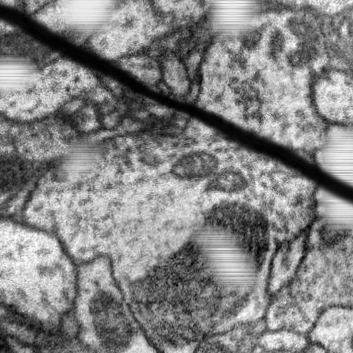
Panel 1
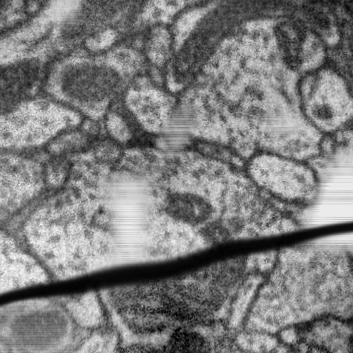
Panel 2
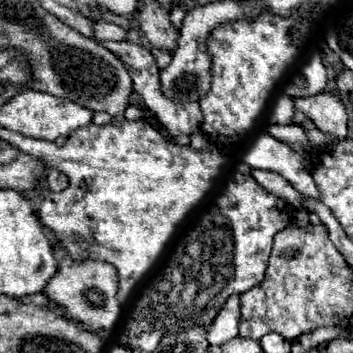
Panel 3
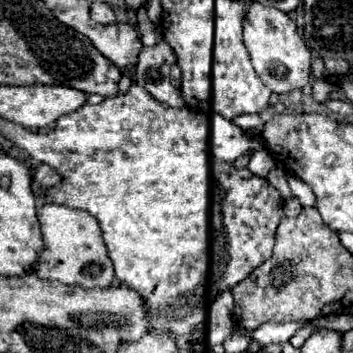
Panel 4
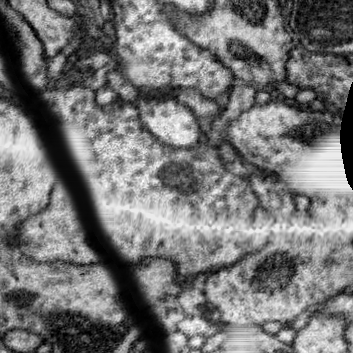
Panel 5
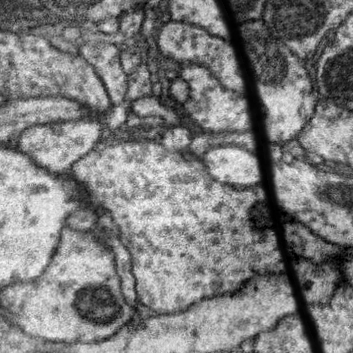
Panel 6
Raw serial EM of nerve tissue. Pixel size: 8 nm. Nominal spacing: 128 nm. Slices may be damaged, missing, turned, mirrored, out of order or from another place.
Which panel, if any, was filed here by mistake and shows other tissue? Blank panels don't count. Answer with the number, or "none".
none

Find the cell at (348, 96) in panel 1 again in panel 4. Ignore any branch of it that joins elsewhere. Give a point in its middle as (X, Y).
(280, 58)

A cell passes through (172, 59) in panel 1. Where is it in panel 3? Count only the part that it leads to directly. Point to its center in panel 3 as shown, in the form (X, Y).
(154, 20)

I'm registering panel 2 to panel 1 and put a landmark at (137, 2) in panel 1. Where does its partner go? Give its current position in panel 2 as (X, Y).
(140, 0)

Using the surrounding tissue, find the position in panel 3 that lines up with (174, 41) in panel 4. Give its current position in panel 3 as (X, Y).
(200, 70)

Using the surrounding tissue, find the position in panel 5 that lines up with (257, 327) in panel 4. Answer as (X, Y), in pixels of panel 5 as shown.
(238, 323)

